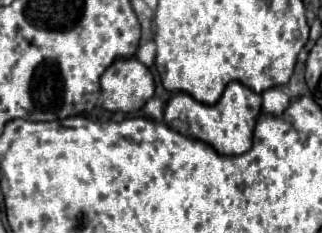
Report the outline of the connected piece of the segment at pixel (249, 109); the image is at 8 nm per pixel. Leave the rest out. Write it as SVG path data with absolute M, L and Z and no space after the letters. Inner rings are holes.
M229 82L221 100L213 106L193 100L189 94L173 94L165 106L165 122L173 130L209 144L217 154L235 156L245 154L253 146L253 128L261 116L261 96L239 82ZM181 122L181 126L177 126Z

